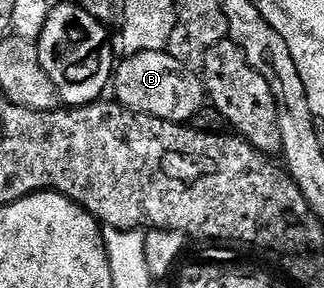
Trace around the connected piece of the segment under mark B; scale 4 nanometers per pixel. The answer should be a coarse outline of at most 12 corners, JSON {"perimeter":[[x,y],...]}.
{"perimeter":[[169,52],[116,67],[116,101],[134,114],[188,123],[203,86]]}

